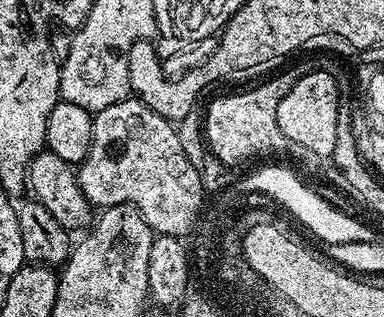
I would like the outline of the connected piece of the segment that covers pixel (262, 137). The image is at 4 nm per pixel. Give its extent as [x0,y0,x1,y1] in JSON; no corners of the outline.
[207,65,304,165]

